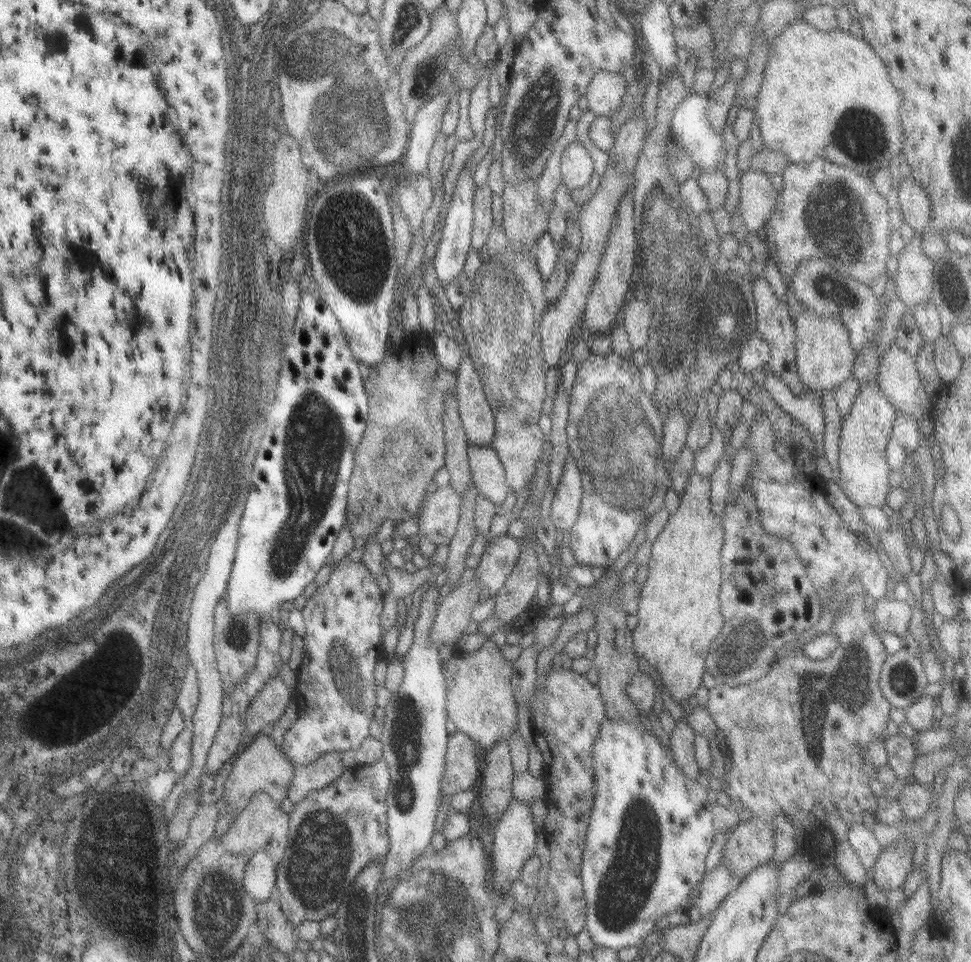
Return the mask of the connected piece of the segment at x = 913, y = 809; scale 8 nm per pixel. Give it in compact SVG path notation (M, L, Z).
M917 782L907 783L898 790L897 806L903 812L904 820L913 821L923 817L923 813L929 809L929 803L933 801L931 784L926 788Z

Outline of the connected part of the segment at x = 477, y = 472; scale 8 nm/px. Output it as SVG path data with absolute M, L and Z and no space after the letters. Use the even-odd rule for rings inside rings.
M467 443L466 455L471 482L478 496L489 500L494 506L501 505L511 491L506 486L503 467L493 448L489 444L473 446Z

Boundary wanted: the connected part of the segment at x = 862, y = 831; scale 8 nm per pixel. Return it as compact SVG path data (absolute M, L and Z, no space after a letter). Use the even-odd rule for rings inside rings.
M855 823L848 827L847 844L857 855L865 872L873 870L879 853L883 852L873 833L861 823Z

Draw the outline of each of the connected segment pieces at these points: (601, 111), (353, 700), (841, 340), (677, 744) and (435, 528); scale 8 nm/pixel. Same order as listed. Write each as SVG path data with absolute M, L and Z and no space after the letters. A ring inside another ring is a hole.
M599 70L591 78L583 96L586 98L587 111L594 116L611 116L621 103L625 80L621 73Z
M343 558L333 566L325 584L316 586L316 590L306 598L305 606L300 611L304 634L303 657L295 673L296 687L294 694L303 702L297 719L283 734L281 748L286 758L296 766L306 766L326 752L354 749L368 736L368 726L373 718L375 690L373 666L386 655L390 644L380 624L382 614L383 591L371 577L369 570L361 563L350 562Z
M803 309L801 314L792 320L794 324L795 368L797 378L812 394L828 392L837 388L841 382L851 375L851 367L855 361L853 349L849 347L847 329L837 317L815 316Z
M679 717L668 736L669 746L676 766L682 770L687 779L691 780L695 780L698 773L692 749L694 735L693 729L687 723L687 719Z
M450 485L437 487L420 504L417 535L438 547L448 545L458 524L460 496Z

